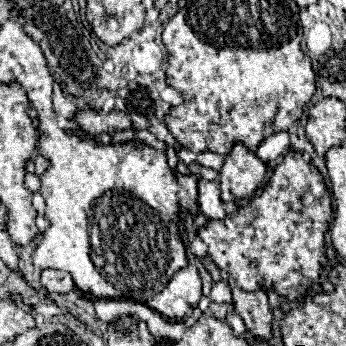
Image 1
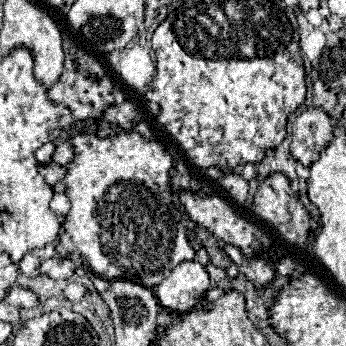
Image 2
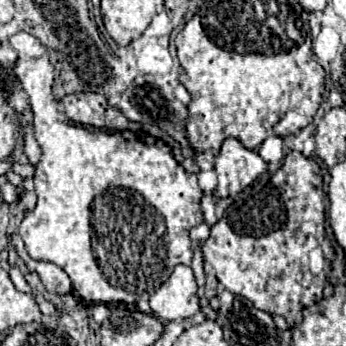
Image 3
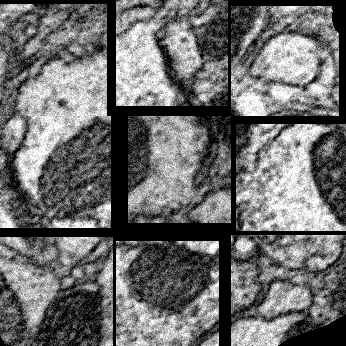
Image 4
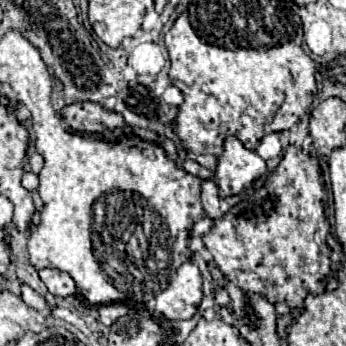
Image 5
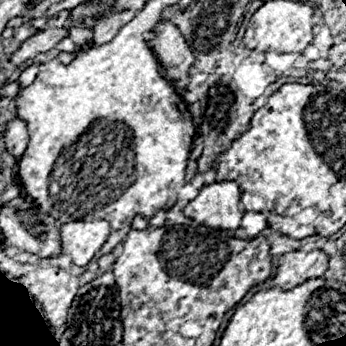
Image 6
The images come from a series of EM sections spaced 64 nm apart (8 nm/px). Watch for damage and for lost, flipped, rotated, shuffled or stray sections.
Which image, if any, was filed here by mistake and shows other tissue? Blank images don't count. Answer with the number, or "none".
none

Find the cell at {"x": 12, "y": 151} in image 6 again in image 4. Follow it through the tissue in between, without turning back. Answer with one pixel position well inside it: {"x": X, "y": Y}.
{"x": 13, "y": 133}

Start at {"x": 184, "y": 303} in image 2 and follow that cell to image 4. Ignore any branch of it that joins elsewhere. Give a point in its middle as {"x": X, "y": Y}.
{"x": 74, "y": 245}

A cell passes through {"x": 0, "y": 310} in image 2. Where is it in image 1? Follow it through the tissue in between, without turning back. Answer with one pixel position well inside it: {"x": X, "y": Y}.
{"x": 1, "y": 326}

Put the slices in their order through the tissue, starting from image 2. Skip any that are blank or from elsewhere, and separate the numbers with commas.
2, 1, 5, 3, 6, 4

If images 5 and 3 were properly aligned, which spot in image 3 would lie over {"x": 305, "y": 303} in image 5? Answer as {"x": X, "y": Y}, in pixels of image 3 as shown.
{"x": 297, "y": 311}

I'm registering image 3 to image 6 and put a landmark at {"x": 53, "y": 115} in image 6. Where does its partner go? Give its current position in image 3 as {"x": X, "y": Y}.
{"x": 63, "y": 240}

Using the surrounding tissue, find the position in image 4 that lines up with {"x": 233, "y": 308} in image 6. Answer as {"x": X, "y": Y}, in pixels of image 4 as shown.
{"x": 200, "y": 336}

